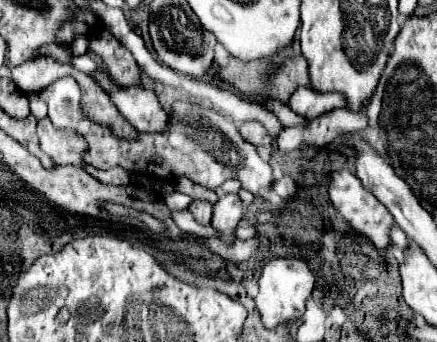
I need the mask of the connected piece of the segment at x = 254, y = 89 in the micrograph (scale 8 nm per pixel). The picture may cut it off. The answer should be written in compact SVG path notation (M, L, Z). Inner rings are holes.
M229 56L227 64L225 66L219 66L215 76L223 82L227 82L235 94L247 98L247 100L279 100L281 104L289 106L289 98L291 94L299 88L299 86L305 86L305 88L311 88L311 82L309 82L309 72L307 72L307 62L303 56L293 56L293 58L287 58L285 64L281 68L277 68L275 72L271 72L271 68L267 66L269 62L267 60L257 60L257 62L241 62L239 58L233 58Z

